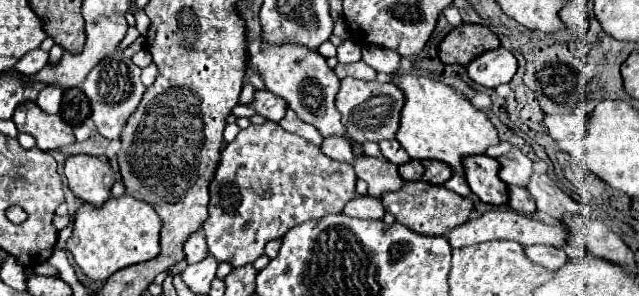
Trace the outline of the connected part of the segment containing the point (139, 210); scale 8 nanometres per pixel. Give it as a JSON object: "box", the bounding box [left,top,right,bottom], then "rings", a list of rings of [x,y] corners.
{"box":[67,194,161,280],"rings":[[[123,194],[105,202],[103,208],[83,204],[75,214],[67,250],[89,280],[107,280],[121,268],[153,260],[159,254],[159,228],[161,220],[147,202]]]}

